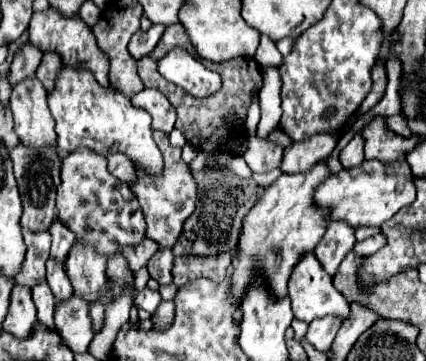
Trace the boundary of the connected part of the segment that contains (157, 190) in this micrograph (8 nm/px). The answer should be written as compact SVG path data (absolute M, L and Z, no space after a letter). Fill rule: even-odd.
M154 132L156 146L162 152L164 158L164 174L160 178L152 178L152 174L144 174L140 166L134 166L136 170L136 182L130 184L130 190L134 190L142 212L146 220L146 236L154 242L158 242L164 248L172 248L182 232L184 220L194 212L196 202L196 182L188 170L188 166L180 158L180 148L174 148L164 132Z

